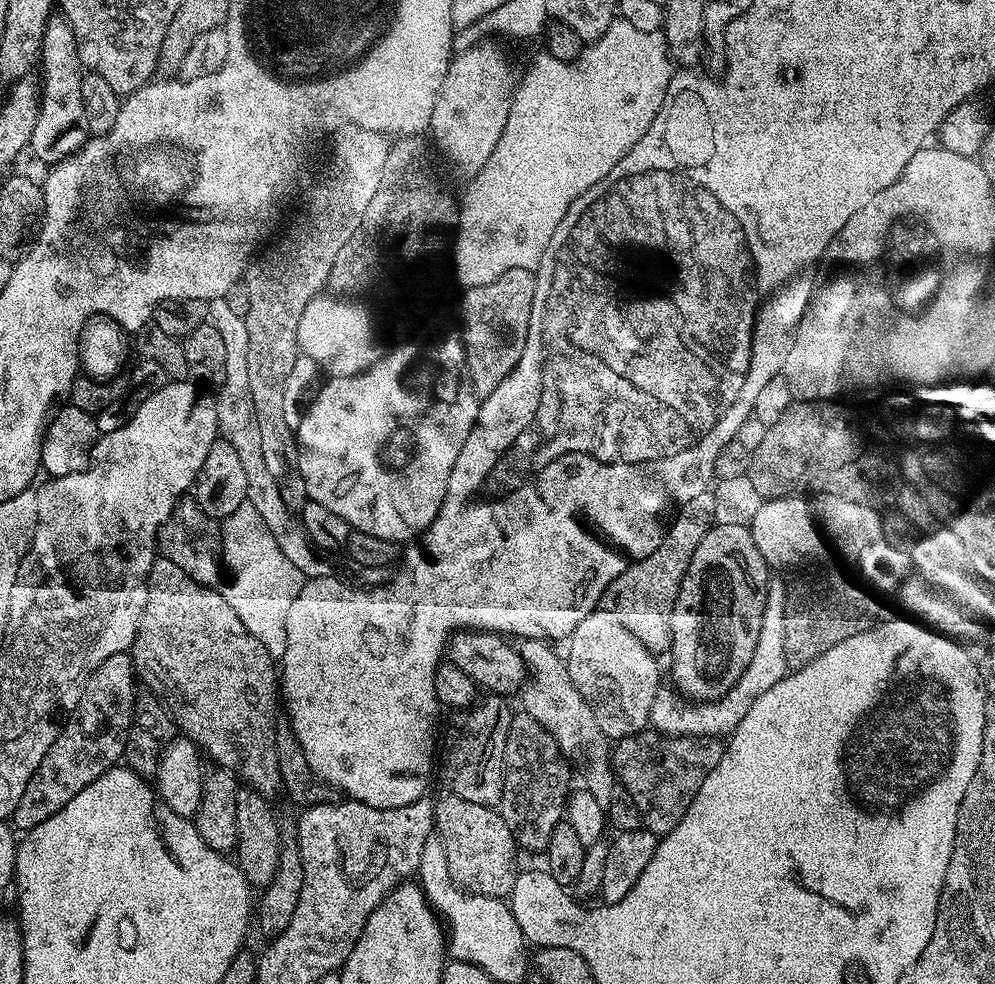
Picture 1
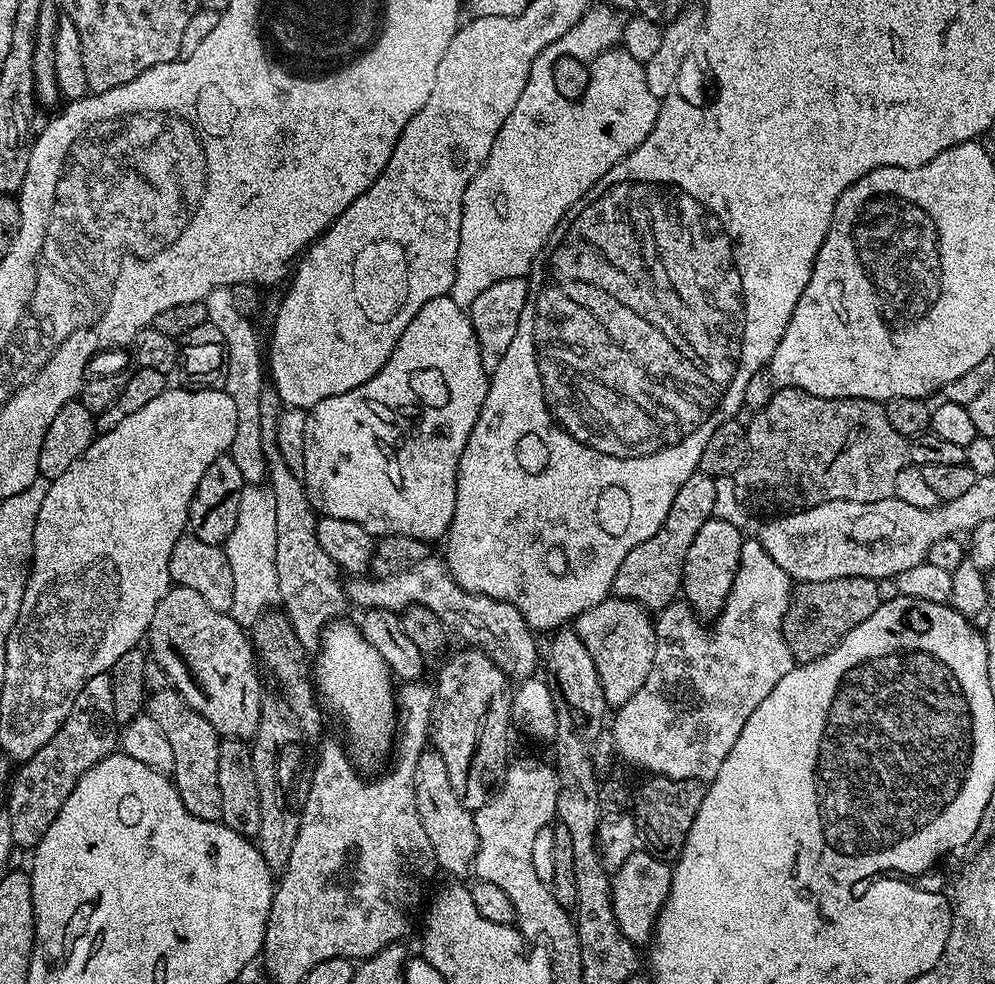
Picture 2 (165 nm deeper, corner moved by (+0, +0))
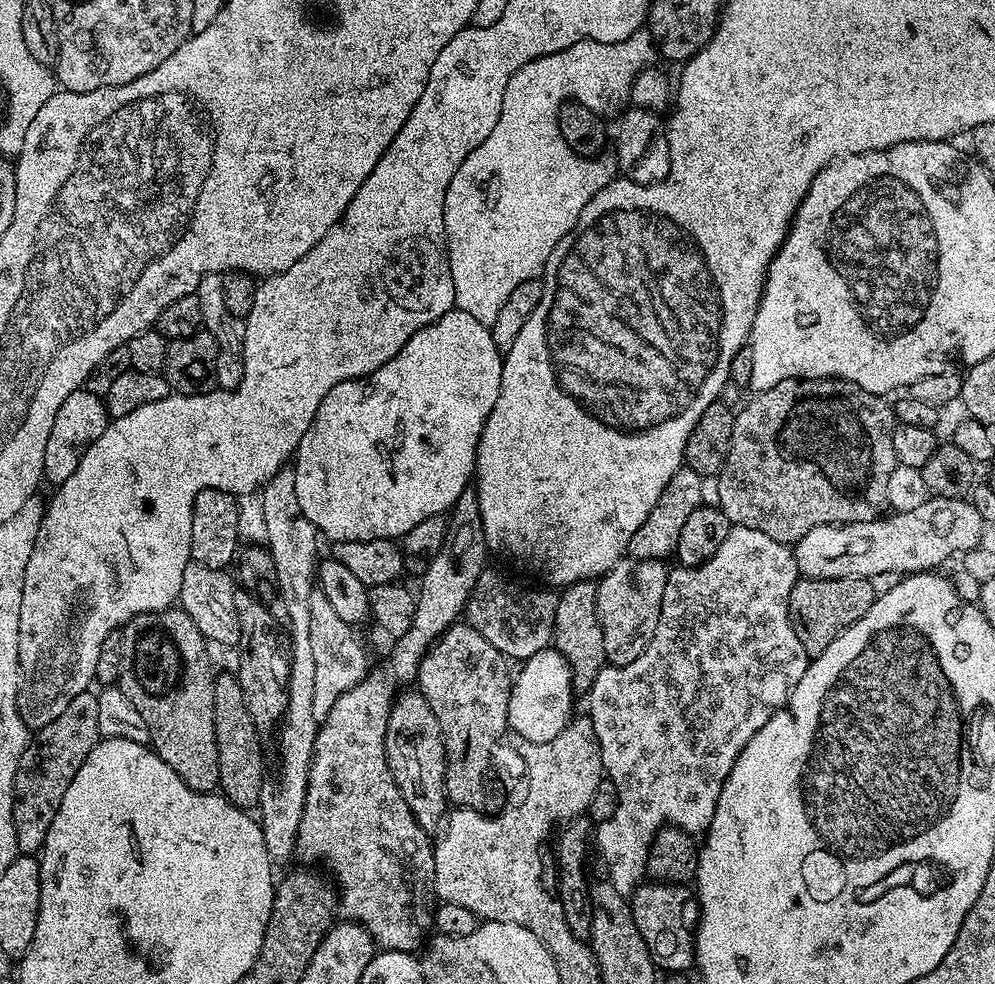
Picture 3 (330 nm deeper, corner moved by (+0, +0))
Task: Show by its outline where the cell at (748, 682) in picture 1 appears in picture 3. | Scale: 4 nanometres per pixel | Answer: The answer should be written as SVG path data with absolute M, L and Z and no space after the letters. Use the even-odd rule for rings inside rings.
M733 524L729 527L722 546L714 550L714 554L706 563L699 564L696 568L676 566L669 571L666 591L662 594L662 614L658 618L658 630L654 630L650 646L646 646L646 650L642 650L642 654L638 654L634 662L621 668L605 666L601 668L598 678L594 678L592 688L586 693L589 708L587 711L591 715L594 734L600 743L607 779L612 780L618 790L618 810L614 810L614 814L606 822L595 825L594 848L595 851L600 851L600 856L608 867L607 883L612 884L614 890L618 890L618 894L631 897L645 879L648 871L648 851L658 829L668 825L683 828L689 834L707 833L714 818L714 810L718 806L718 794L722 794L722 786L730 770L734 770L738 754L742 754L746 742L750 742L750 738L754 738L754 734L758 734L758 730L762 730L762 726L770 722L772 715L787 705L792 685L799 682L802 674L806 674L810 658L806 650L802 650L802 642L798 642L798 634L794 634L788 617L790 590L794 590L797 579L796 558L789 545L769 538L768 535L762 534L762 530L750 530L750 526Z

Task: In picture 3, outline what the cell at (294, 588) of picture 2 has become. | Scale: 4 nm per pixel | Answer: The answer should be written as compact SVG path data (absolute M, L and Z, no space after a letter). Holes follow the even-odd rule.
M313 590L310 594L310 651L314 653L314 718L317 722L324 720L334 702L338 702L346 690L358 686L370 671L368 658L352 632L353 627L338 618L323 592Z

